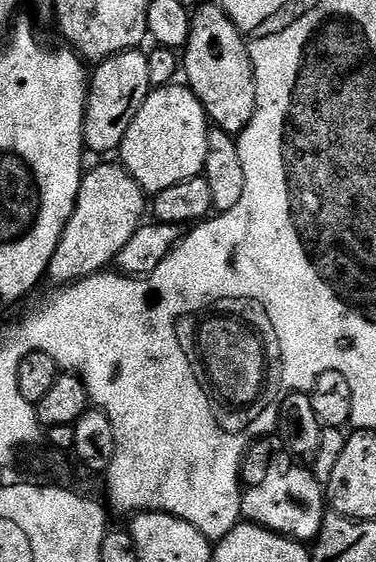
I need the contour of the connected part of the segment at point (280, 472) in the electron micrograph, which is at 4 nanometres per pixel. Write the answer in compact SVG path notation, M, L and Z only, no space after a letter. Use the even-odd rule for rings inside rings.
M261 443L254 444L241 462L241 516L250 525L261 525L264 529L289 537L292 541L316 542L327 512L326 490L312 468L305 466L304 469L301 466L304 464L298 463L288 452L278 449L264 449Z

